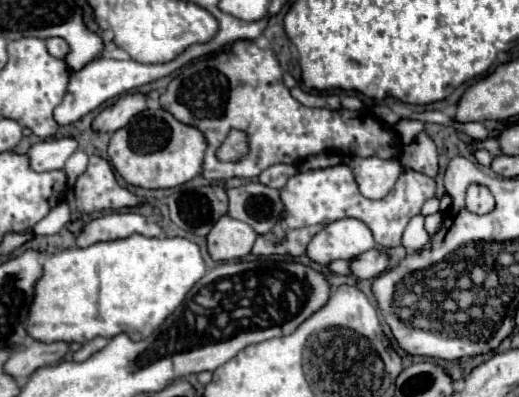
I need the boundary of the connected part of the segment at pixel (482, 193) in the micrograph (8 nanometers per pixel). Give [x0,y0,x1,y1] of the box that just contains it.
[466,183,492,215]

